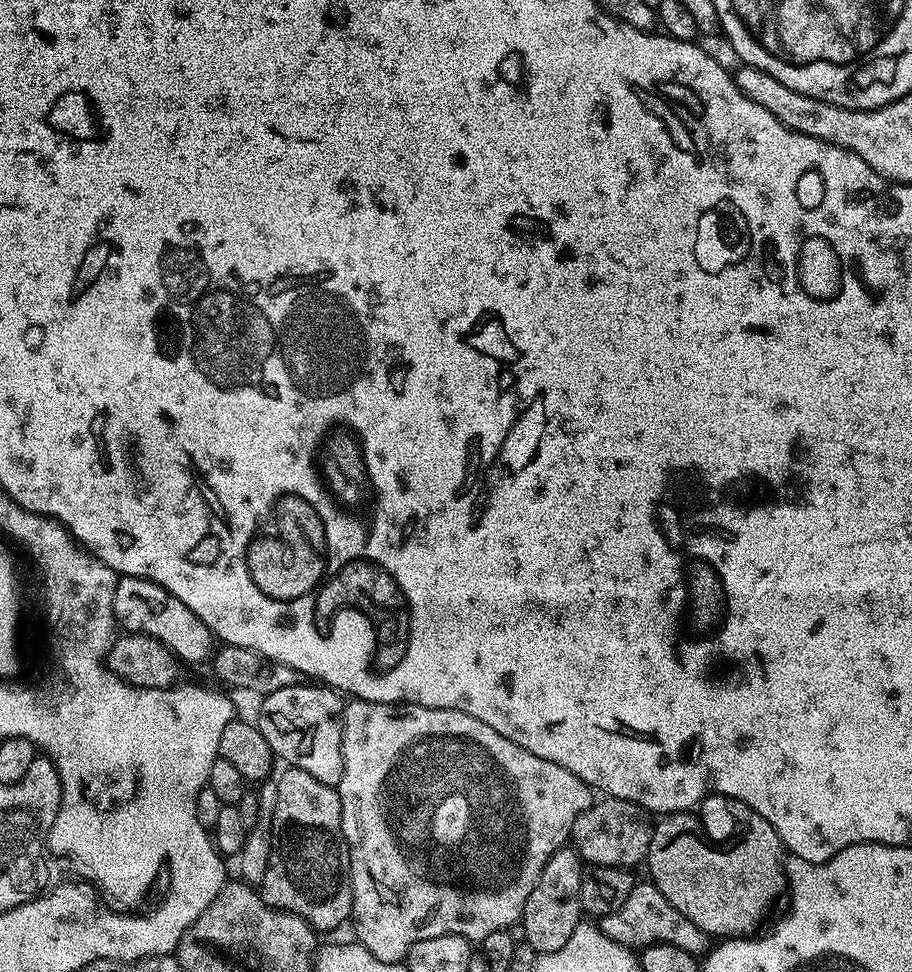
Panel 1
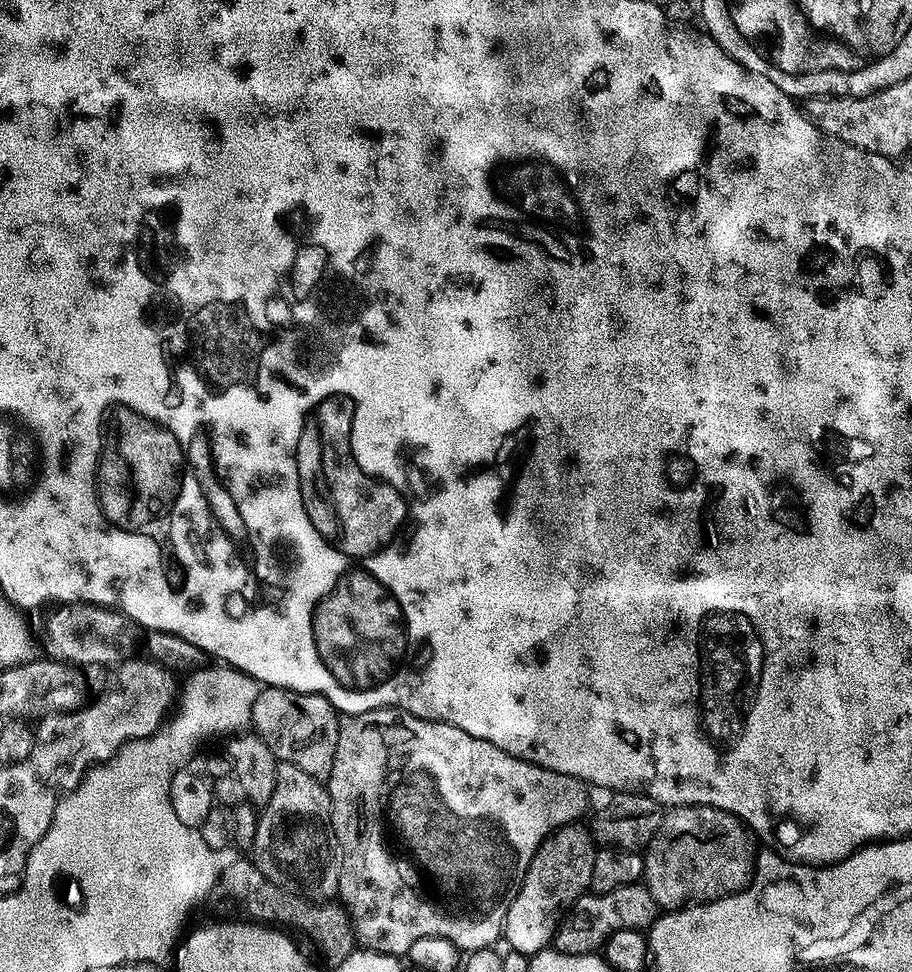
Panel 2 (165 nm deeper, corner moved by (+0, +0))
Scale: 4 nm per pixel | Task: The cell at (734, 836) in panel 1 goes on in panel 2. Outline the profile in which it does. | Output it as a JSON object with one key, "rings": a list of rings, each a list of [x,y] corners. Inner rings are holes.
{"rings":[[[705,804],[676,806],[665,811],[664,820],[658,830],[654,830],[654,838],[650,838],[648,847],[643,849],[642,883],[650,890],[657,909],[660,910],[679,910],[701,902],[711,902],[721,896],[743,892],[752,883],[757,851],[751,831],[733,812],[724,812],[721,808],[707,808]]]}

